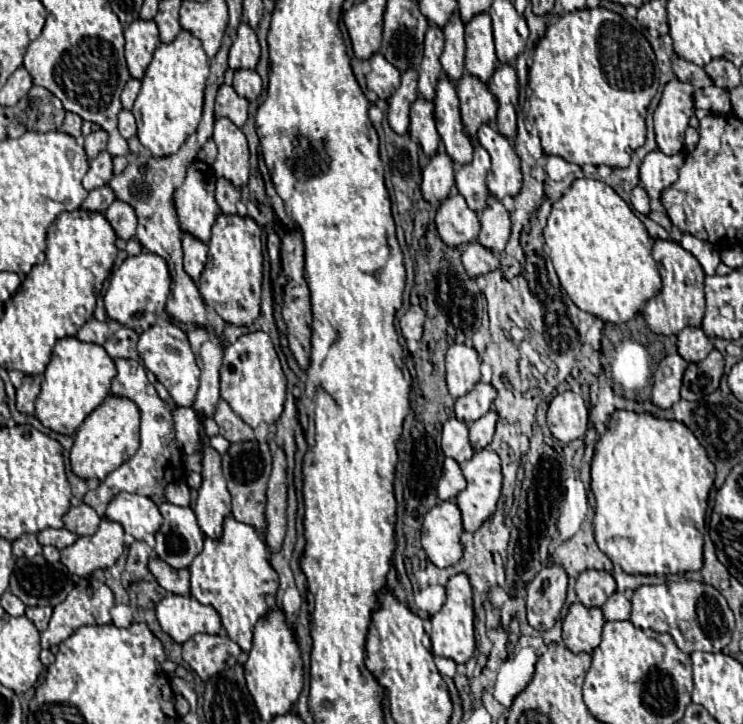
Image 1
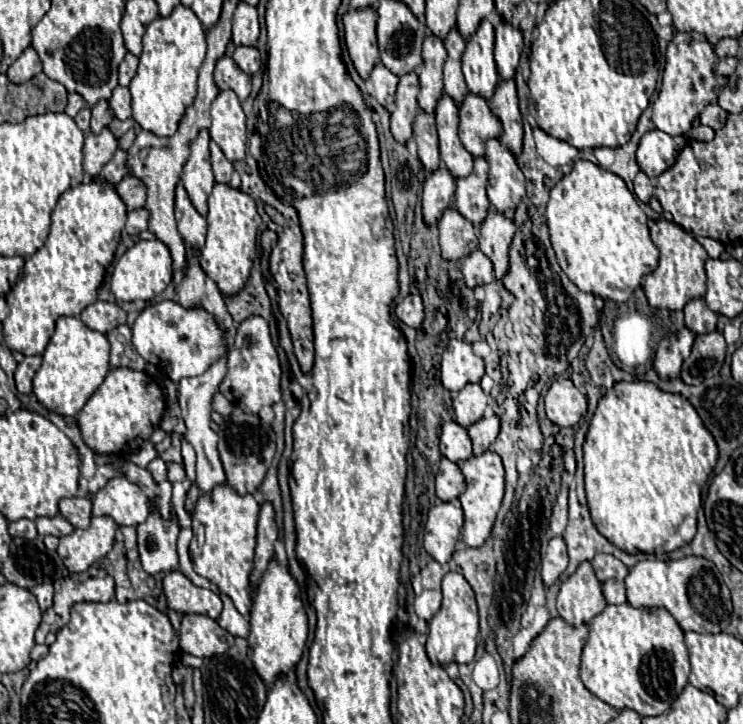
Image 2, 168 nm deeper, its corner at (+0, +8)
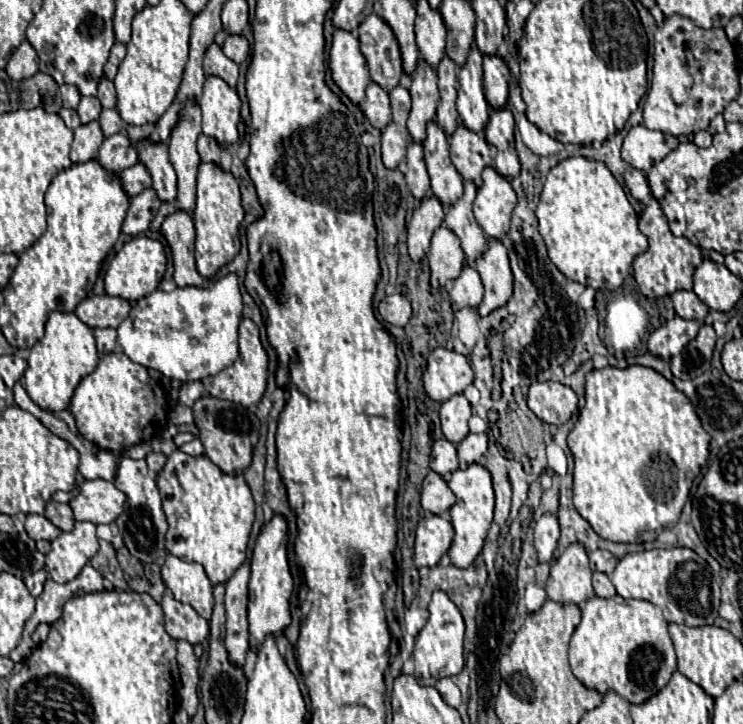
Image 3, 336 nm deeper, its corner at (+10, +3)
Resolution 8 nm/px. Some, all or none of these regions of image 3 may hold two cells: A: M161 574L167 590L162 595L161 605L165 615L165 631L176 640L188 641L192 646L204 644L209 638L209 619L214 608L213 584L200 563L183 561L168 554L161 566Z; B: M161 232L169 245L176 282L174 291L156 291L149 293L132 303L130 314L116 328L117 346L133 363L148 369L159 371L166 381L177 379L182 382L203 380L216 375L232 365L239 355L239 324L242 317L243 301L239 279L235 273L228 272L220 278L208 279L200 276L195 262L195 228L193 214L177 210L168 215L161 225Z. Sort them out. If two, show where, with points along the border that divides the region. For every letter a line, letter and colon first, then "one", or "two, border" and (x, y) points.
A: two, border (167, 590), (178, 600), (187, 602), (201, 616), (208, 620)
B: two, border (208, 281), (204, 286), (187, 284), (178, 287)

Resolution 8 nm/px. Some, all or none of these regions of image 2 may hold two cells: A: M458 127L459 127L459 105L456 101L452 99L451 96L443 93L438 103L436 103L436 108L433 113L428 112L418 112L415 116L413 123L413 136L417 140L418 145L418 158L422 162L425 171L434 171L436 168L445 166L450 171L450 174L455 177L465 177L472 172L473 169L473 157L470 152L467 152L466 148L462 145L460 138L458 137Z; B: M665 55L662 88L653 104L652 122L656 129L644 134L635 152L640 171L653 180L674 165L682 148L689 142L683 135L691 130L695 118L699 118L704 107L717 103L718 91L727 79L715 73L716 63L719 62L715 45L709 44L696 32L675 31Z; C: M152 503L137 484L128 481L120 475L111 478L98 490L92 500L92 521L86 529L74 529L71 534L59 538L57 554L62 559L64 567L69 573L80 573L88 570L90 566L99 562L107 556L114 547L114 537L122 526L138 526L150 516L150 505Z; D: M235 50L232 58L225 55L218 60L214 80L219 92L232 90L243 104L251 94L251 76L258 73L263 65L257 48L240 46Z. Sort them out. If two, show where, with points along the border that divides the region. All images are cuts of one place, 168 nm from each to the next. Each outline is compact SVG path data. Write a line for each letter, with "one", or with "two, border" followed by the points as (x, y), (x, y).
A: two, border (434, 112), (439, 157), (442, 163)
B: two, border (656, 129), (670, 135), (682, 135)
C: two, border (93, 517), (108, 515), (121, 526)
D: two, border (232, 57), (233, 61), (250, 76)

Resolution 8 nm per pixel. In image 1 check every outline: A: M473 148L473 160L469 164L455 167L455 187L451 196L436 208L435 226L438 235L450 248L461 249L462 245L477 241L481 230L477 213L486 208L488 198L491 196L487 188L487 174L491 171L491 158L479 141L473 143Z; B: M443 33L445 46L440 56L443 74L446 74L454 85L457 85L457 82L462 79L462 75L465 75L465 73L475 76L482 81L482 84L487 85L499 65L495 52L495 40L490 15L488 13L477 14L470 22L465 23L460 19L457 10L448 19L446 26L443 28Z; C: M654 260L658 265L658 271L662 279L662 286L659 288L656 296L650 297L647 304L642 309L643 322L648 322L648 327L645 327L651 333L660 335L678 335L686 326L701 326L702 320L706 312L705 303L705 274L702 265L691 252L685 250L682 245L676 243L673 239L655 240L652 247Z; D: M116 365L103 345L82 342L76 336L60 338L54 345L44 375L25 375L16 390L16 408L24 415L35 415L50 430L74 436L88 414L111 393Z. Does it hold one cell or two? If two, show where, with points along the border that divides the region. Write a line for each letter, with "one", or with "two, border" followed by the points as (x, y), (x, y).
A: two, border (454, 190), (465, 202), (476, 213)
B: two, border (465, 23), (463, 59), (465, 72)
C: one
D: two, border (43, 375), (39, 392), (34, 400), (35, 414)

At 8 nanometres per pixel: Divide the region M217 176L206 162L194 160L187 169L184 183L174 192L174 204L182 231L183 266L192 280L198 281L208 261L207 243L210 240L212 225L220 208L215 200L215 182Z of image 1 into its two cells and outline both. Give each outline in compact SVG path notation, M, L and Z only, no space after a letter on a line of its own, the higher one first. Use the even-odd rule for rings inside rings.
M196 159L188 167L184 183L173 197L181 230L206 243L220 212L215 200L216 179L211 165Z
M182 231L183 266L192 280L198 281L208 261L207 243Z

